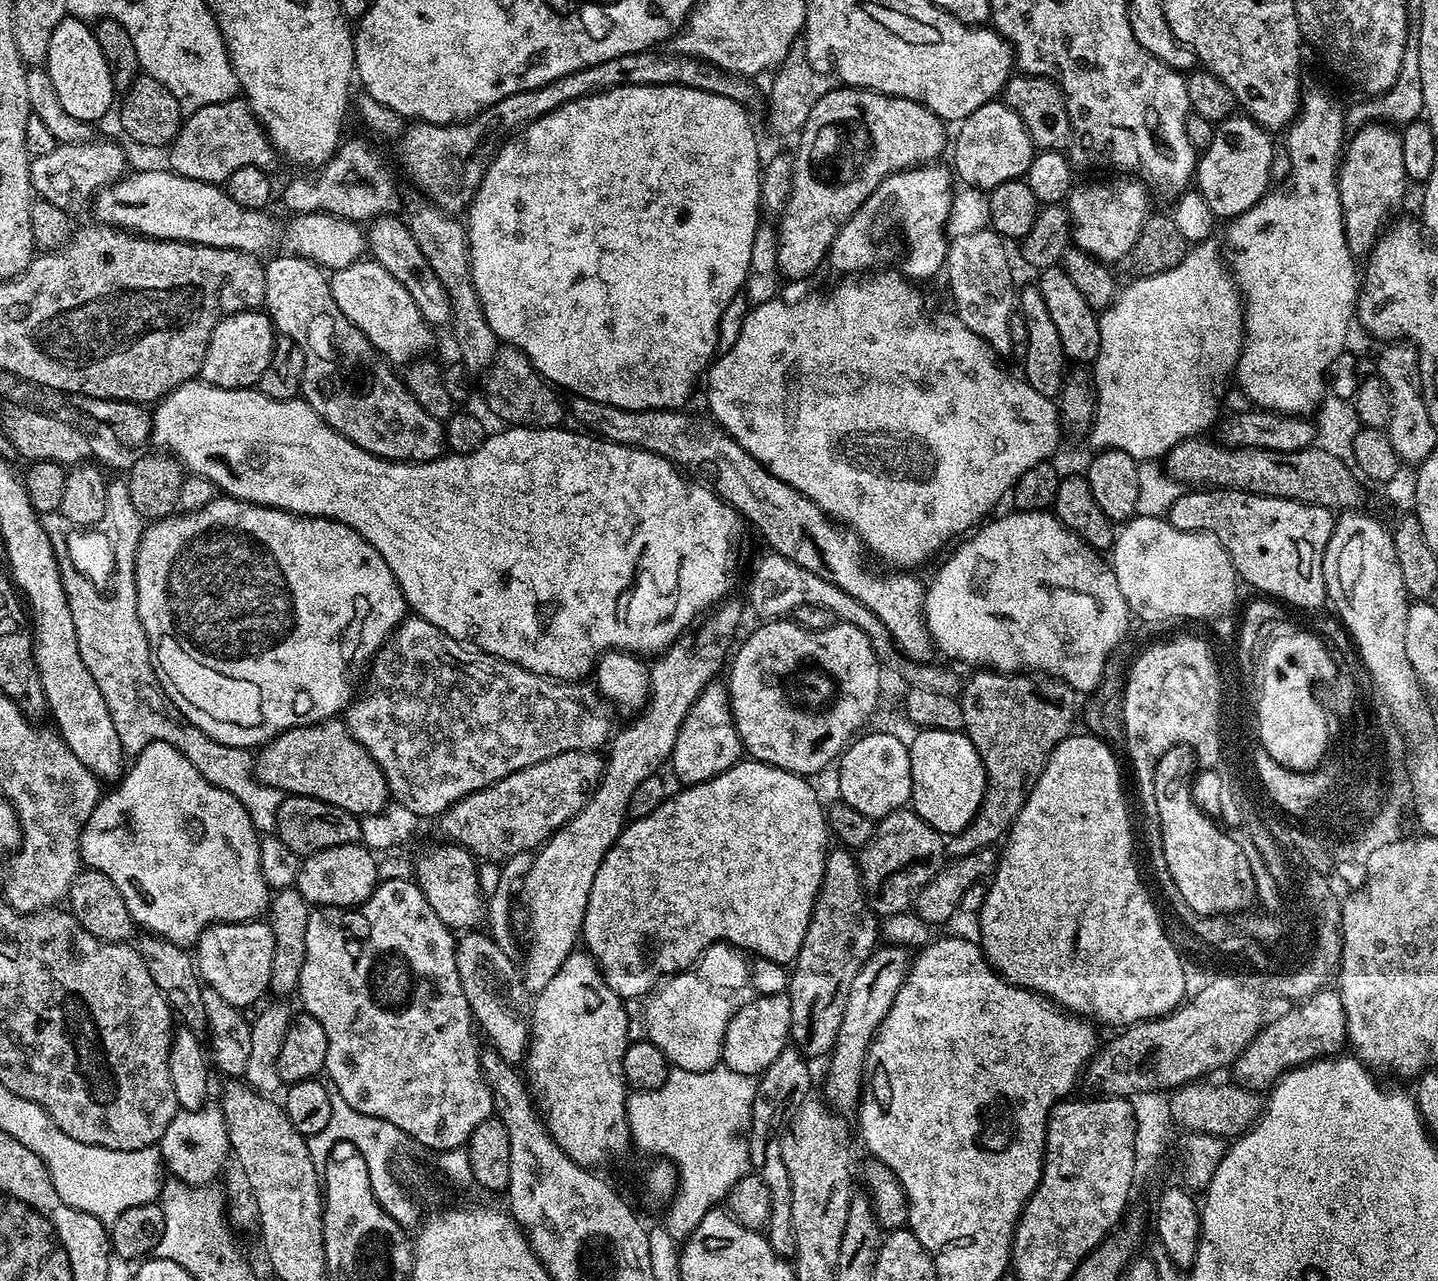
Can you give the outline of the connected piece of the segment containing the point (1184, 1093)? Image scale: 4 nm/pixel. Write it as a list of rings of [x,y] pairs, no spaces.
[[[1193,1082],[1171,1093],[1172,1101],[1168,1104],[1167,1115],[1175,1119],[1185,1129],[1185,1133],[1200,1133],[1216,1135],[1225,1138],[1235,1138],[1244,1135],[1263,1114],[1266,1100],[1259,1091],[1239,1083],[1204,1084],[1208,1082]]]

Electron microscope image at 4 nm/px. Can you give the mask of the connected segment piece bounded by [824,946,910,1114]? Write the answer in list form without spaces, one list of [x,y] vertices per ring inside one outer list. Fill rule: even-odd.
[[[884,946],[877,947],[871,958],[864,963],[862,970],[854,977],[854,982],[850,982],[850,990],[846,994],[846,1010],[842,1010],[842,1026],[838,1026],[838,1038],[836,1045],[832,1048],[827,1057],[828,1077],[824,1084],[828,1087],[826,1100],[837,1113],[855,1113],[860,1107],[862,1093],[866,1083],[866,1061],[868,1058],[868,1047],[872,1044],[872,1039],[876,1037],[876,1029],[886,1018],[886,1014],[892,1005],[892,999],[898,994],[901,985],[904,984],[905,975],[910,967],[910,952],[904,946]]]

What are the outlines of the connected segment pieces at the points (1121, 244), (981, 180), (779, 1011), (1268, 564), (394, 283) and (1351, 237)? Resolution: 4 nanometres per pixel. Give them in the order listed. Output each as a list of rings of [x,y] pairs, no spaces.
[[[1112,178],[1109,184],[1084,184],[1073,187],[1066,201],[1070,221],[1070,240],[1079,251],[1109,266],[1129,255],[1135,239],[1150,215],[1148,192],[1139,179]]]
[[[999,99],[978,106],[974,114],[959,121],[957,128],[960,129],[957,130],[956,136],[954,132],[950,156],[952,152],[951,167],[954,172],[956,167],[956,172],[960,175],[958,178],[960,184],[979,188],[987,194],[994,186],[1002,186],[1002,182],[1027,177],[1028,167],[1034,155],[1032,140],[1022,126],[1018,114],[1014,114],[1014,110],[1007,108]]]
[[[753,995],[752,1000],[742,1006],[726,1026],[723,1067],[738,1074],[759,1077],[760,1073],[774,1062],[774,1058],[778,1058],[778,1054],[782,1054],[782,1050],[789,1047],[791,1035],[790,1002],[787,995]]]
[[[1188,490],[1181,494],[1174,506],[1170,506],[1166,519],[1178,530],[1208,532],[1216,538],[1231,558],[1237,577],[1254,586],[1257,593],[1265,592],[1265,597],[1280,602],[1285,600],[1296,608],[1316,608],[1320,603],[1325,603],[1324,555],[1334,523],[1333,513],[1329,509],[1317,504],[1299,504],[1297,500],[1255,496],[1253,492]]]
[[[361,258],[342,270],[331,273],[332,297],[338,302],[338,310],[366,339],[376,351],[393,366],[411,365],[432,348],[433,325],[426,322],[422,310],[410,298],[410,290],[393,278],[382,266],[371,258]]]
[[[1373,122],[1359,127],[1347,143],[1338,164],[1340,201],[1344,233],[1353,257],[1364,258],[1372,251],[1386,221],[1388,211],[1404,196],[1406,177],[1402,166],[1402,138],[1395,127]]]

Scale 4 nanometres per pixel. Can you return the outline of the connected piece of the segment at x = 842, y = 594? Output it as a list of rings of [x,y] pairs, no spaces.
[[[775,554],[767,555],[761,558],[760,565],[753,570],[752,581],[748,584],[748,604],[752,607],[754,615],[764,616],[760,618],[784,618],[798,606],[822,606],[825,610],[833,612],[837,621],[853,624],[858,630],[862,630],[881,661],[897,663],[896,668],[905,680],[905,685],[934,690],[947,696],[956,696],[961,691],[962,680],[959,680],[950,669],[939,668],[936,662],[902,658],[886,626],[882,626],[877,616],[869,608],[862,606],[862,602],[850,598],[846,590],[834,586],[834,582],[826,582],[826,578],[818,578],[818,574],[810,574],[810,570],[802,570],[802,566],[790,562],[790,558],[782,558]]]

